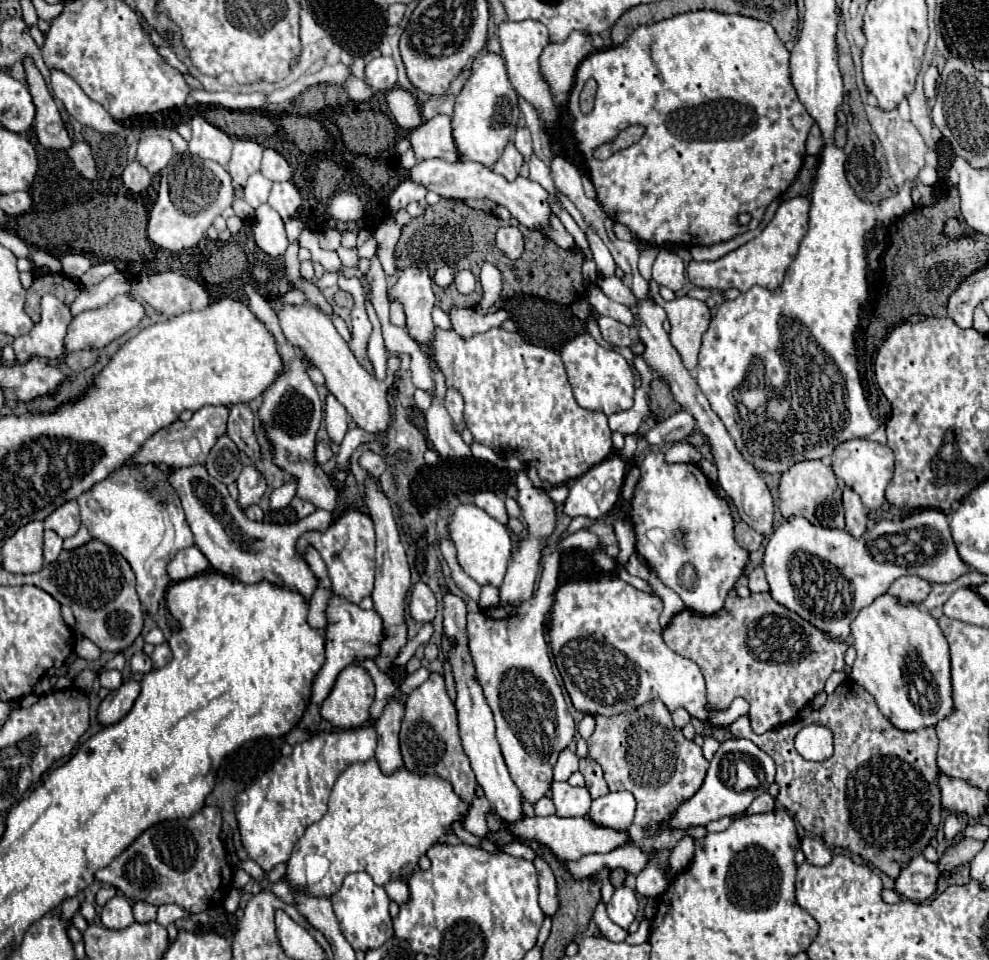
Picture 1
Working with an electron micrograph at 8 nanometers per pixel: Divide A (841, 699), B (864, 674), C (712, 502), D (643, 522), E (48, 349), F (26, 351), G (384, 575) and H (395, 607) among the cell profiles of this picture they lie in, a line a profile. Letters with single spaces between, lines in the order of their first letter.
A
B
C D
E F
G H

